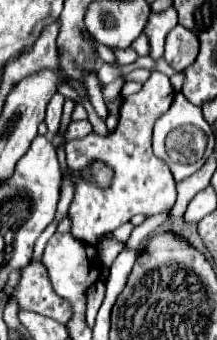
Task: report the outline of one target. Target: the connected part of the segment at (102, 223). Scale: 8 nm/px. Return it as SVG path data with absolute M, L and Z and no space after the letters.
M152 69L152 75L142 85L142 89L124 99L118 127L110 137L88 135L84 139L66 143L66 161L72 171L84 169L94 159L104 161L114 169L114 179L108 189L98 189L92 183L78 181L74 201L68 211L74 237L96 247L102 235L118 229L132 215L142 213L146 217L152 217L158 213L166 213L174 207L176 181L166 163L162 163L152 153L152 127L156 119L170 109L172 99L174 99L174 89L170 85L170 79L164 73Z

